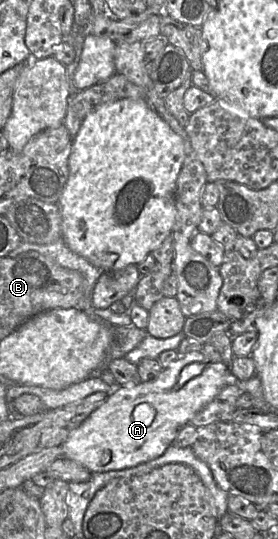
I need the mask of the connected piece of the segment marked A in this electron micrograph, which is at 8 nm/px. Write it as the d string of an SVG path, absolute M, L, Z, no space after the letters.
M202 351L180 355L163 368L153 381L134 386L115 387L113 392L90 416L63 442L63 455L80 464L91 473L122 470L149 462L164 454L179 431L191 423L194 416L210 403L231 380L230 368L223 362L210 362Z

